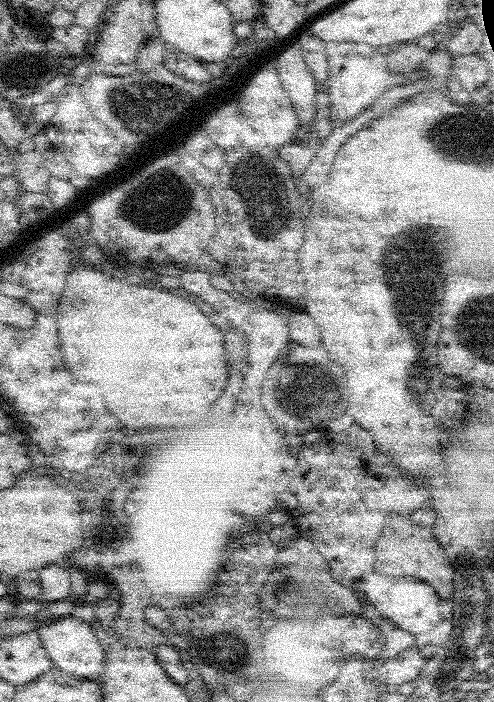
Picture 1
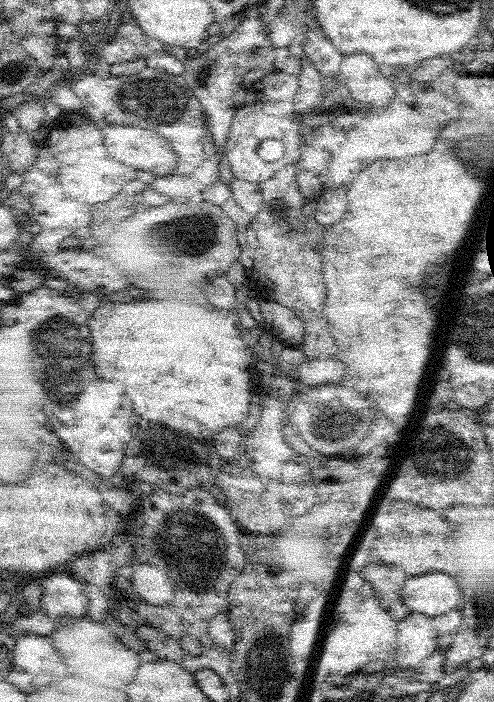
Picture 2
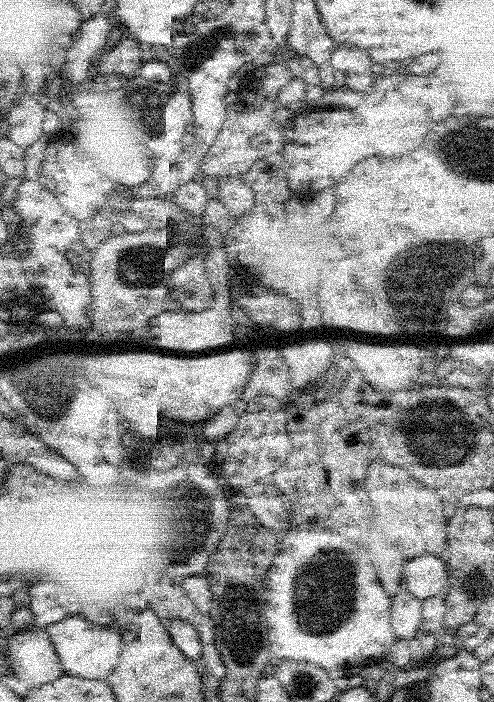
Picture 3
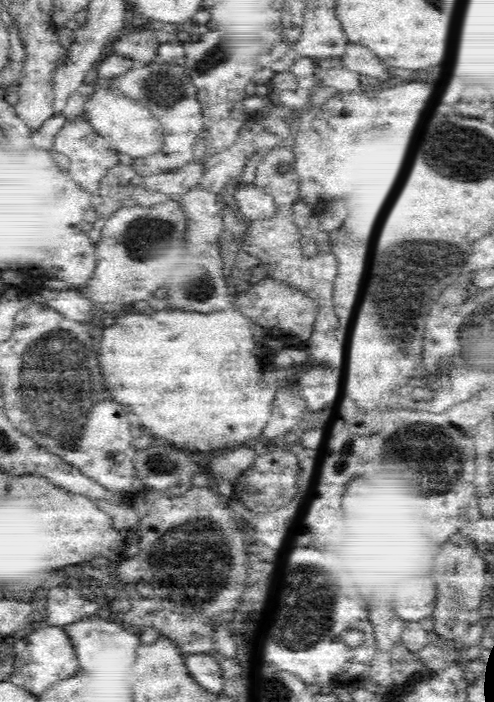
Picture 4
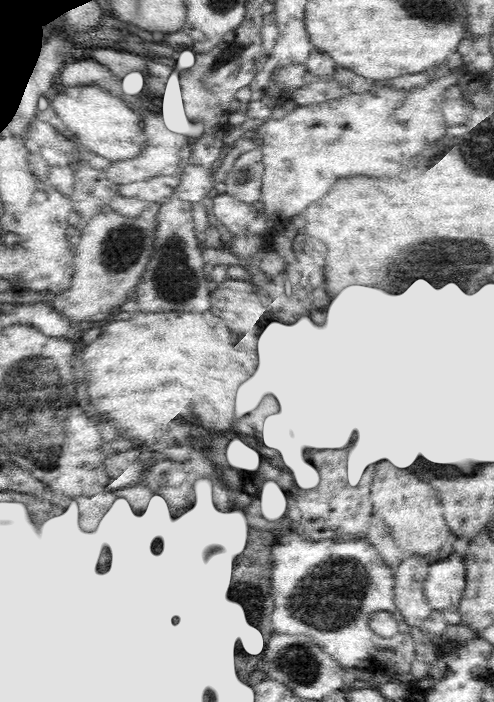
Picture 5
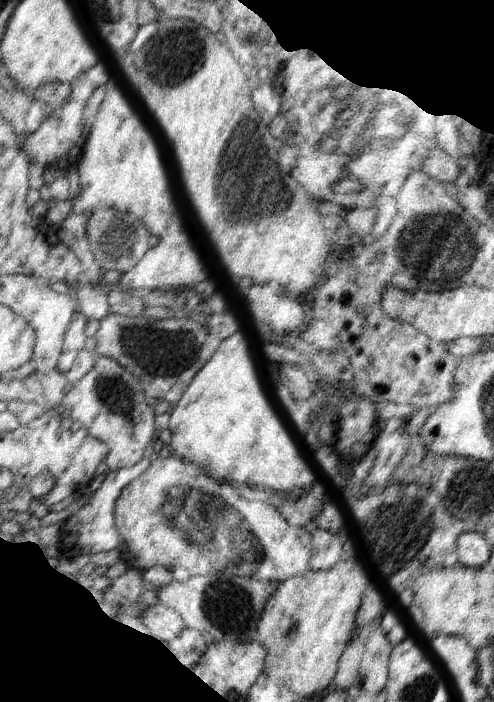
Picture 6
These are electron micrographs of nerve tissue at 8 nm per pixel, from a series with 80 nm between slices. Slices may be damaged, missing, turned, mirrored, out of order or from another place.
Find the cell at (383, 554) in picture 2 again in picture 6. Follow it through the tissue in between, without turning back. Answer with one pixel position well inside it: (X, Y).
(475, 310)

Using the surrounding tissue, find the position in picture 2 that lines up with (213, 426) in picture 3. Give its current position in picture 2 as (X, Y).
(215, 451)

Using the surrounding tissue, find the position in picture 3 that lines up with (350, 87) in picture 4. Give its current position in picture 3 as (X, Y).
(333, 83)

